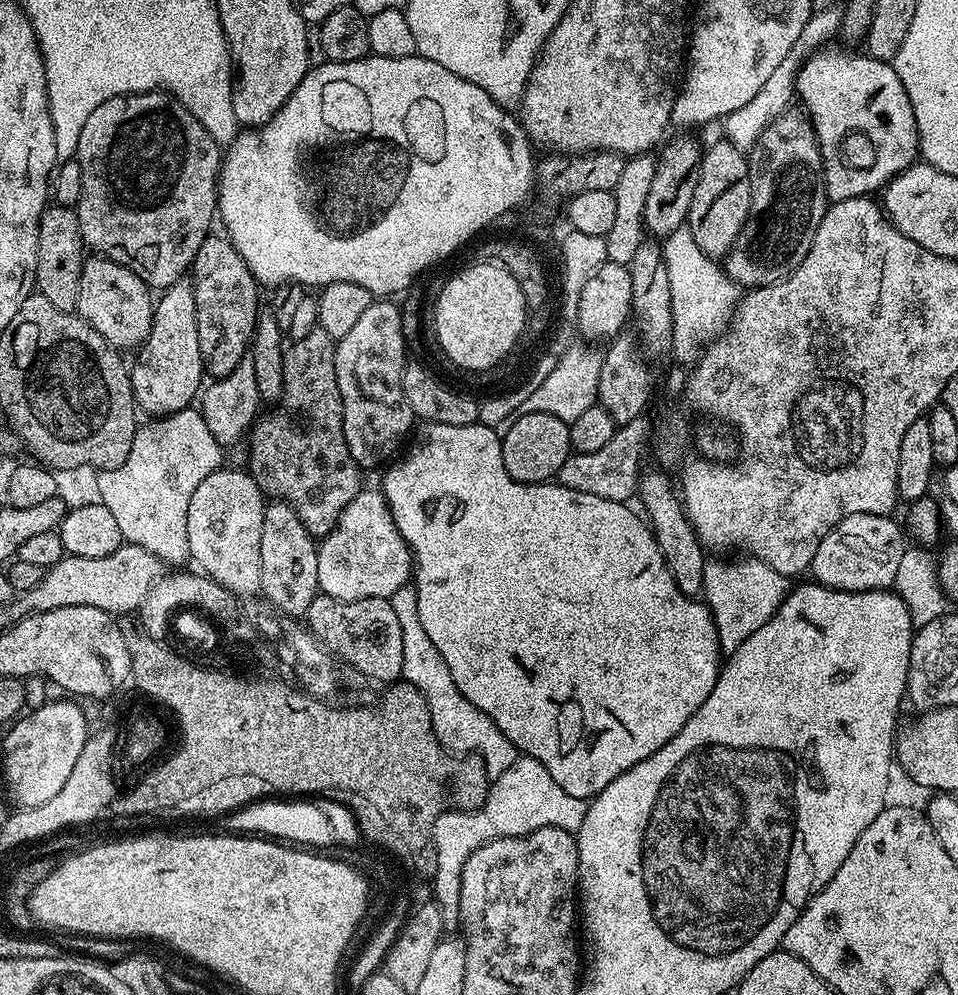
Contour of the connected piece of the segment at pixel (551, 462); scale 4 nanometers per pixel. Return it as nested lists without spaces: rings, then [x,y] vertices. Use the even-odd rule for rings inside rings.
[[[545,412],[516,416],[503,429],[500,442],[506,474],[523,484],[542,484],[555,478],[562,462],[573,453],[568,425],[569,421]]]

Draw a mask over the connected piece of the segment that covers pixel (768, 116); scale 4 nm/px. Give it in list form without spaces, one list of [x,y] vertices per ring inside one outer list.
[[[836,2],[829,3],[827,8],[821,8],[813,11],[812,16],[806,22],[806,26],[802,26],[802,34],[798,34],[794,46],[790,46],[790,54],[786,54],[786,58],[782,58],[780,63],[774,70],[774,74],[770,74],[762,90],[758,90],[758,94],[754,94],[754,98],[750,98],[750,102],[746,102],[746,106],[741,106],[739,110],[734,110],[729,116],[724,117],[722,127],[724,127],[723,135],[729,142],[738,149],[751,150],[755,148],[756,143],[760,141],[760,135],[766,130],[766,126],[770,126],[776,121],[783,112],[789,111],[791,100],[794,100],[796,91],[796,74],[813,52],[819,52],[825,47],[835,36],[841,35],[840,27],[842,26],[842,18],[844,17],[844,9]]]

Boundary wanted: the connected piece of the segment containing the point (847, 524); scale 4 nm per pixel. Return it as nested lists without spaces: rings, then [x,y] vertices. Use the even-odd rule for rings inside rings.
[[[850,514],[822,538],[810,569],[813,581],[843,592],[882,592],[893,587],[902,554],[905,529],[892,516]]]

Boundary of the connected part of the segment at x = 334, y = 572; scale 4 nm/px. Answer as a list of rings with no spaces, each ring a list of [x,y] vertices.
[[[365,487],[346,505],[336,525],[319,541],[316,553],[320,592],[330,598],[391,598],[414,576],[412,552],[402,534],[398,534],[388,503],[379,487]]]

